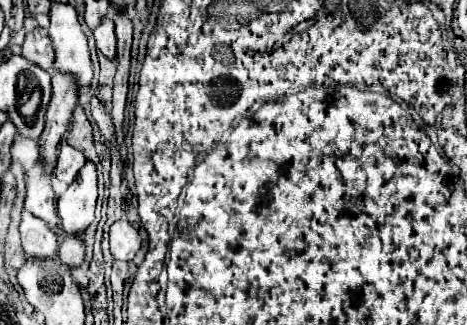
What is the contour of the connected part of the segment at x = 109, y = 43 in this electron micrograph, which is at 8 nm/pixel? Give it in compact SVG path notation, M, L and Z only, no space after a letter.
M103 18L99 28L93 30L93 36L95 36L99 52L105 54L109 60L113 60L115 54L117 54L117 50L115 50L115 26L113 26L113 20Z

